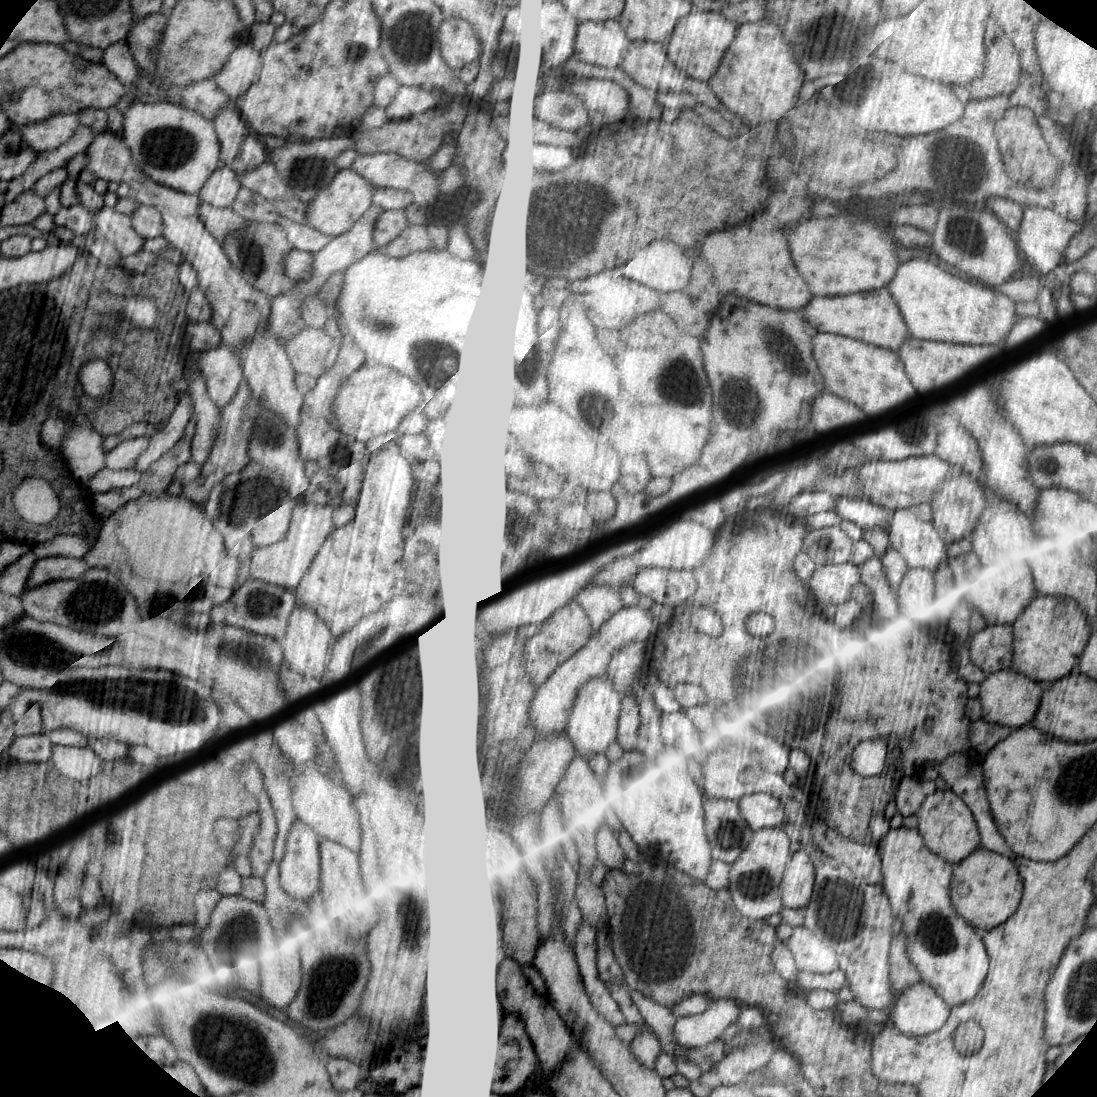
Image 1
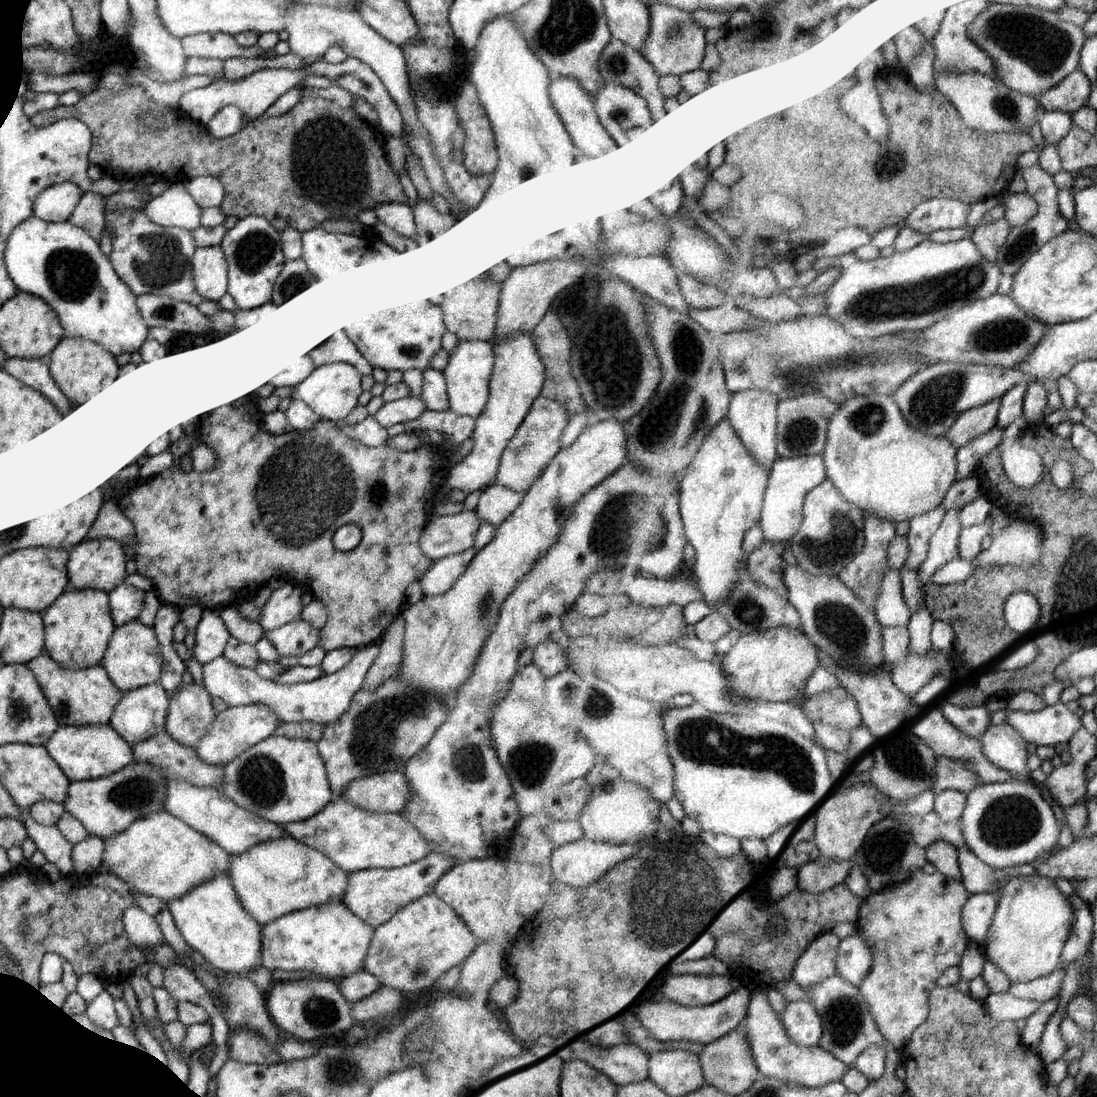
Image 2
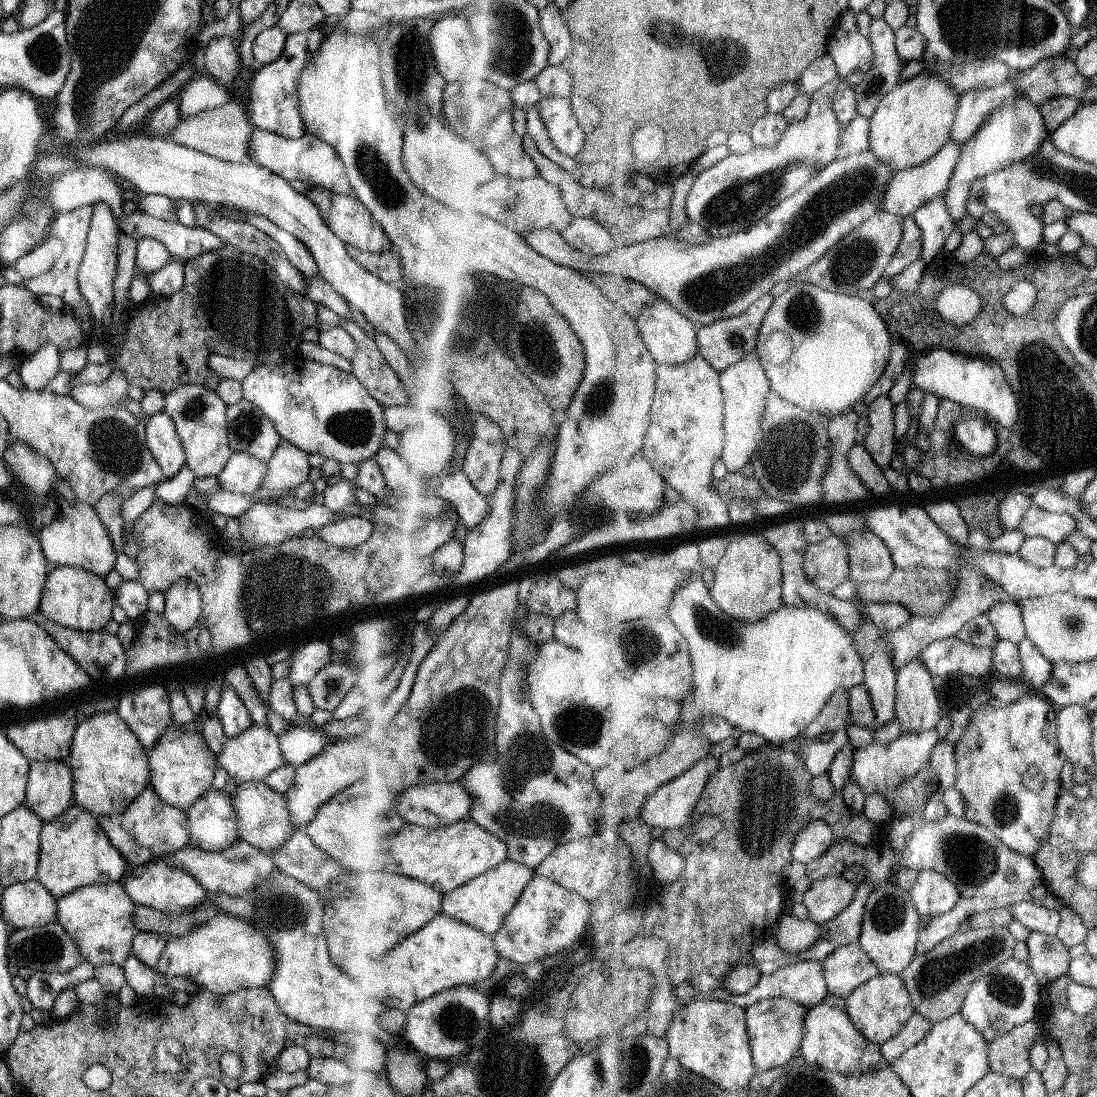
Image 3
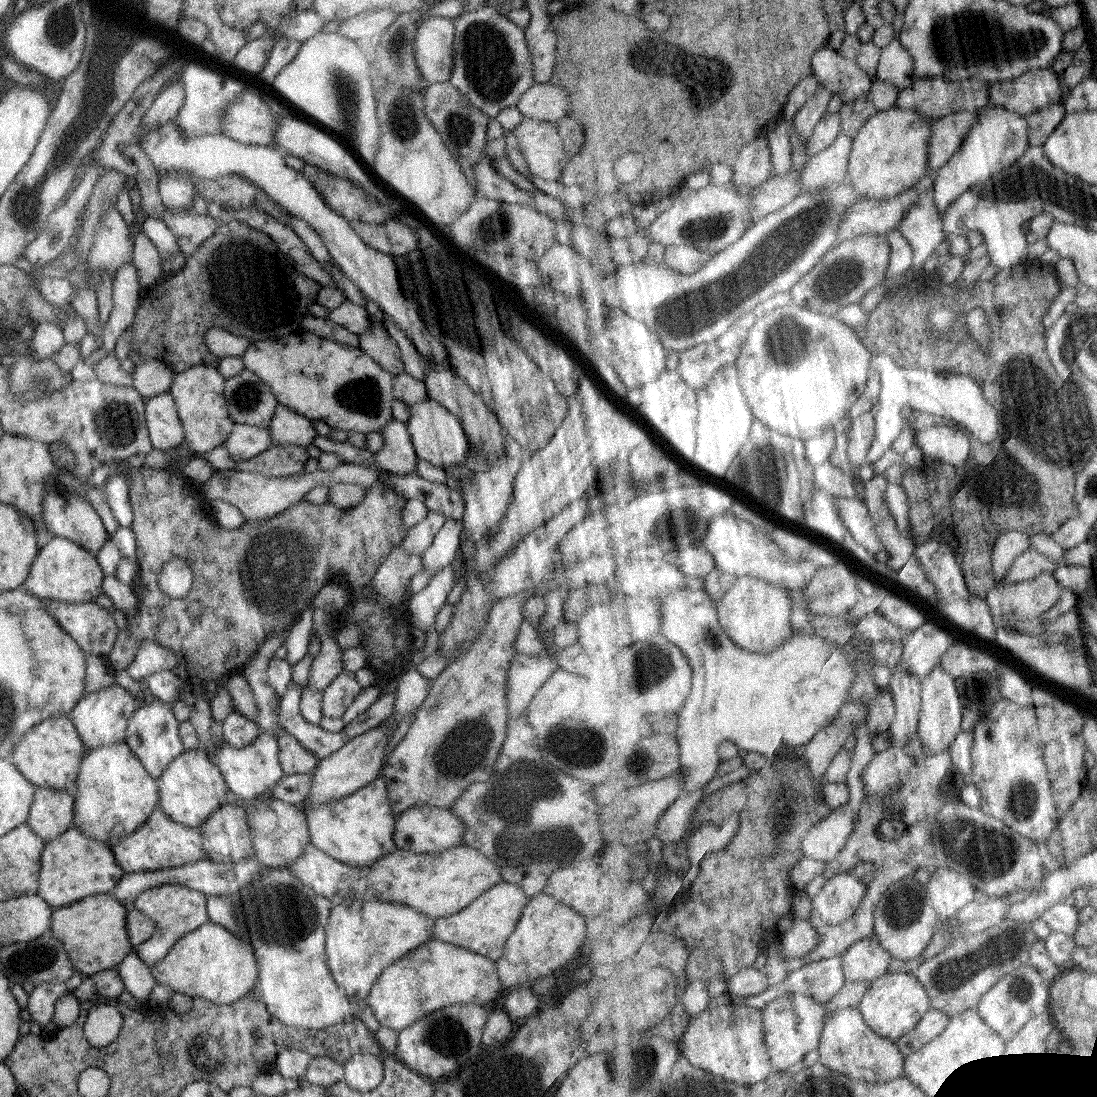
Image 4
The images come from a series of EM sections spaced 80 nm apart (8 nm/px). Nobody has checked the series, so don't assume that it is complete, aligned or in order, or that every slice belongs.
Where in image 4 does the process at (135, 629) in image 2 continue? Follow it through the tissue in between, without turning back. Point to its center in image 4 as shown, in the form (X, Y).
(190, 788)

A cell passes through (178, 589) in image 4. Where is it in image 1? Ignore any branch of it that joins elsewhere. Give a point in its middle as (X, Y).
(869, 757)

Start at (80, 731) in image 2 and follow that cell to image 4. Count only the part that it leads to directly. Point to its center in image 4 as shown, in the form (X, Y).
(176, 910)

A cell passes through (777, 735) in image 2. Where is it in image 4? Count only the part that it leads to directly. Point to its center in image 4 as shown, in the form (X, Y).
(778, 705)

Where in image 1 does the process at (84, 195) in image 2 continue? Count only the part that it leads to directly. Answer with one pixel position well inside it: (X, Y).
(903, 974)

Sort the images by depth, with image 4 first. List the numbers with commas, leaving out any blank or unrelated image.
4, 3, 1, 2

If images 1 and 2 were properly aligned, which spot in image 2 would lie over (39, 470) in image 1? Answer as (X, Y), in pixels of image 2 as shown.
(1033, 501)

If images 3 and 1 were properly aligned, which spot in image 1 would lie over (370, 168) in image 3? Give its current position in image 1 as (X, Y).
(413, 940)

